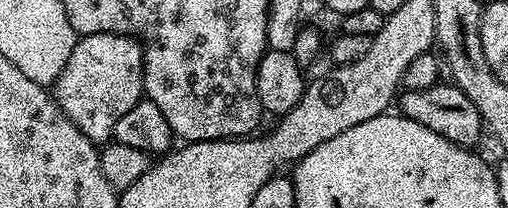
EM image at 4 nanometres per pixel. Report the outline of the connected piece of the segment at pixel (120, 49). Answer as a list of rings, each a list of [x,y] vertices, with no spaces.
[[[87,34],[78,37],[63,72],[51,84],[57,107],[95,144],[112,139],[119,116],[142,101],[145,81],[145,56],[138,39],[127,34]]]

